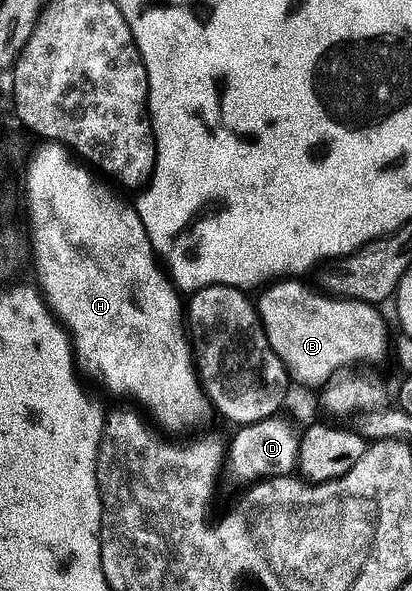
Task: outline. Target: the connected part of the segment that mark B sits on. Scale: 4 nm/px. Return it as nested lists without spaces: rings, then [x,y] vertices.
[[[290,277],[285,281],[274,281],[269,284],[261,292],[262,296],[257,296],[256,306],[258,308],[258,315],[262,318],[264,329],[268,333],[268,341],[272,345],[272,349],[276,349],[276,357],[280,357],[280,361],[284,361],[284,365],[290,371],[290,378],[295,384],[301,384],[303,387],[311,389],[322,389],[327,386],[330,380],[342,372],[347,370],[349,363],[382,363],[391,354],[392,351],[392,334],[386,328],[386,319],[381,315],[379,308],[372,303],[361,303],[360,301],[352,301],[351,299],[339,299],[331,297],[325,293],[319,293],[317,290],[313,291],[310,287],[305,287],[302,281],[297,278]]]

